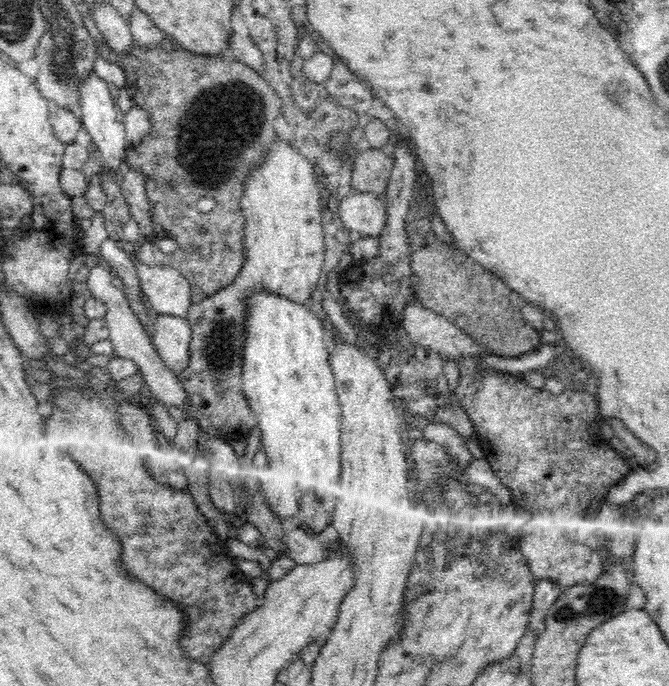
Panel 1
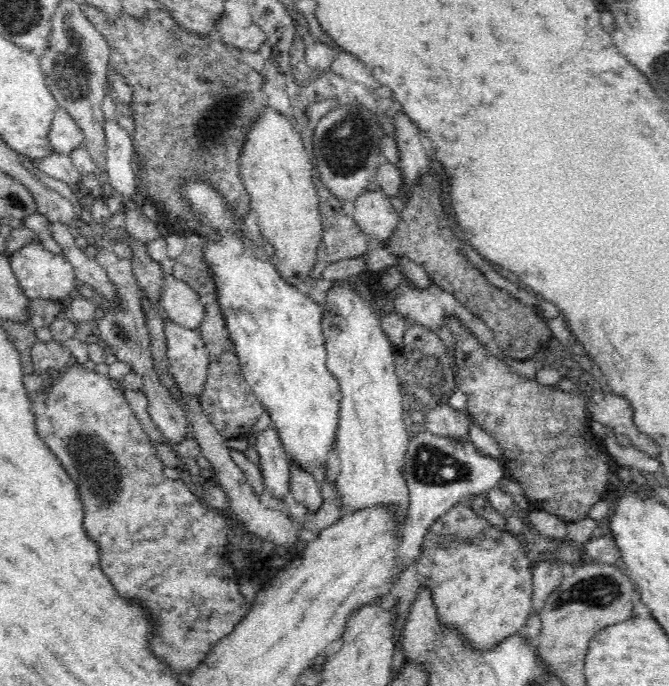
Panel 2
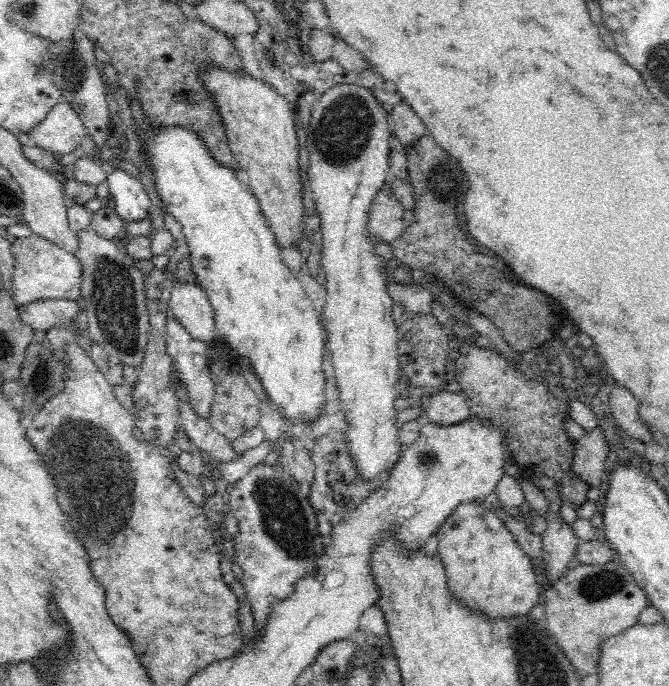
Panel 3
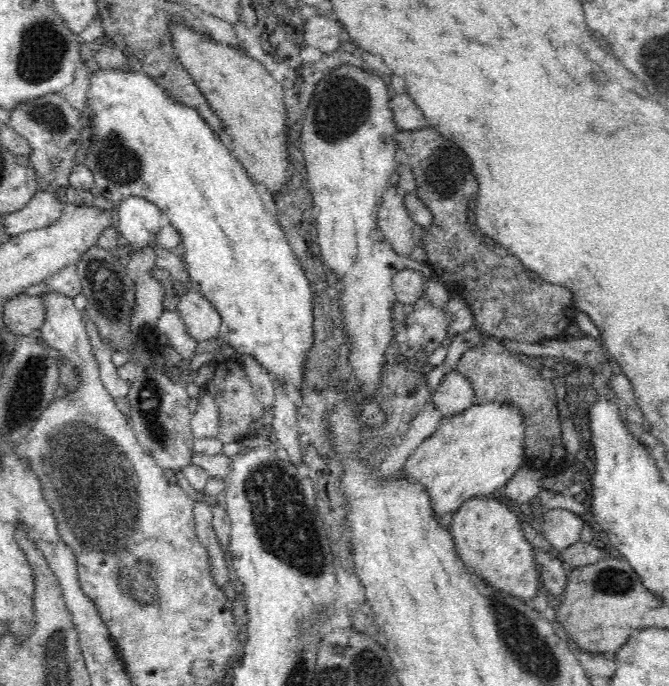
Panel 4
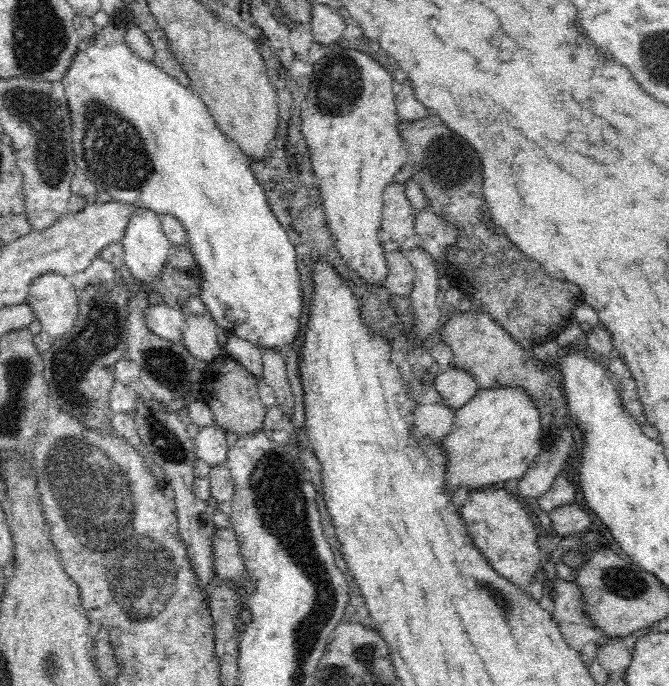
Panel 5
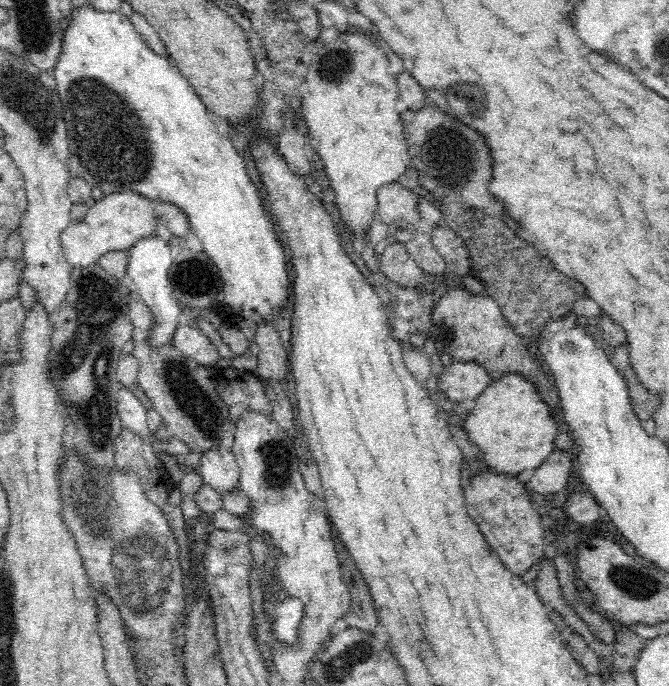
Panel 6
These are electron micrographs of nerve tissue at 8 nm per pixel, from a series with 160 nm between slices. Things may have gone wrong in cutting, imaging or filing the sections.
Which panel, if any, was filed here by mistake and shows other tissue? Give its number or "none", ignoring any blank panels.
none

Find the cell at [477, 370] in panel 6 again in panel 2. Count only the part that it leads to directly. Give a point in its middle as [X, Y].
[443, 420]

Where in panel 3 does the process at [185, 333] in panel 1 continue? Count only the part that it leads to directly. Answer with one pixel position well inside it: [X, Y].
[190, 355]

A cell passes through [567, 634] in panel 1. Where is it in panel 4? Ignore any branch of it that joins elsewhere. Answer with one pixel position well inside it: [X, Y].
[604, 604]

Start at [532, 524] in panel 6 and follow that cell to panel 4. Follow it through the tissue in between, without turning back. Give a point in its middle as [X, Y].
[489, 537]

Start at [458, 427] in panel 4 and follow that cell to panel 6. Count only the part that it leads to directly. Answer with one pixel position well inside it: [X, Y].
[511, 423]

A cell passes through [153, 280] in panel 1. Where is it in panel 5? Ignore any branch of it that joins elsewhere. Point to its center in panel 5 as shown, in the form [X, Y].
[199, 334]

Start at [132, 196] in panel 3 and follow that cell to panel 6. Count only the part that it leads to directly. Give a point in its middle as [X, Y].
[149, 267]

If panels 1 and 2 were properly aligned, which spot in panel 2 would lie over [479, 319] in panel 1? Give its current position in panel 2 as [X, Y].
[483, 319]

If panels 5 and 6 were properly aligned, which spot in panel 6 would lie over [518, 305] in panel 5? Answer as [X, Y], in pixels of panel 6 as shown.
[518, 305]

